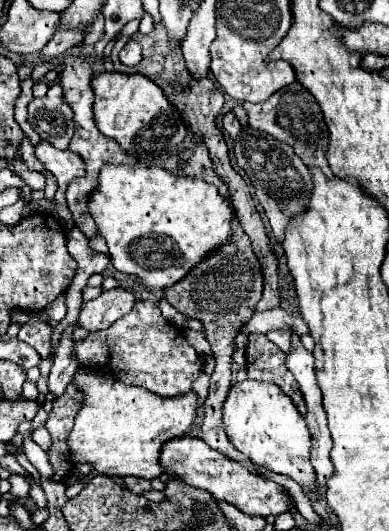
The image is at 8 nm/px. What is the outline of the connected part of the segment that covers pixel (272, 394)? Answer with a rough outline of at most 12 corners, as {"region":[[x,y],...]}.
{"region":[[235,383],[231,443],[255,465],[319,489],[311,433],[275,383]]}

